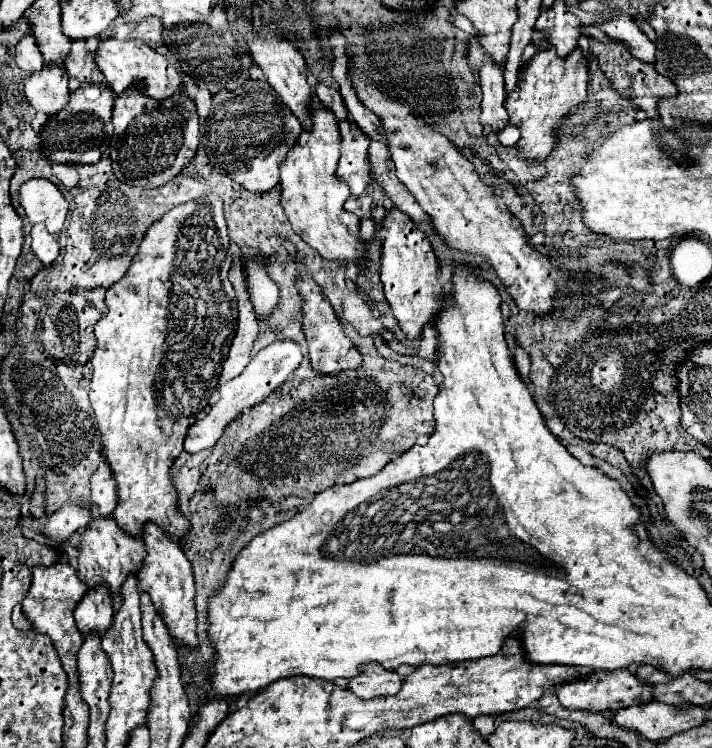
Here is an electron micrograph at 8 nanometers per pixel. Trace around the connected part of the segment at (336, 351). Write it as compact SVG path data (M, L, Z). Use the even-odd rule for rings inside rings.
M301 272L299 292L301 292L301 296L305 296L301 322L303 322L303 328L307 334L307 346L309 346L309 356L311 356L313 368L321 374L335 374L335 372L341 372L347 368L357 368L361 364L361 354L357 352L353 342L345 336L339 320L335 318L331 304L327 302L325 296L321 296L321 288L317 288L317 284L313 284L313 280L309 280L307 272Z

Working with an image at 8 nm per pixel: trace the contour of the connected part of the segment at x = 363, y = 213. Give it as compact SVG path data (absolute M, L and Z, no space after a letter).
M363 196L361 198L361 202L355 202L353 204L353 210L351 212L355 212L355 216L359 216L359 220L363 220L363 218L369 218L371 216L371 198L369 196Z

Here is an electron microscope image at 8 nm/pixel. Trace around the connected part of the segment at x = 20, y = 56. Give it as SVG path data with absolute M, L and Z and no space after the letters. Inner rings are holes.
M33 34L23 36L23 38L17 42L15 50L17 50L17 54L15 54L15 62L17 62L17 66L21 68L23 76L29 76L29 72L41 70L41 66L43 66L41 50L37 48L37 40L35 40Z

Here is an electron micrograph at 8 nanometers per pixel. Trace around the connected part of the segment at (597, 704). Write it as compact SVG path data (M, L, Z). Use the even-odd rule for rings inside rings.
M613 670L613 672L593 672L587 674L575 682L567 682L559 686L557 698L565 708L571 710L593 710L593 712L607 712L607 710L619 710L619 708L629 708L633 704L645 704L653 700L653 684L643 684L635 674L629 670Z

